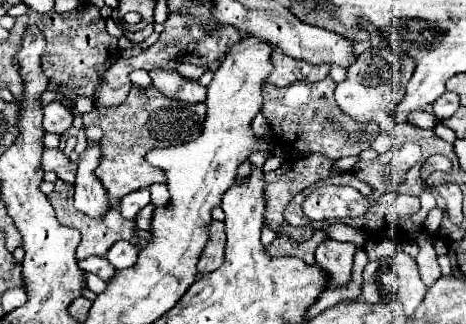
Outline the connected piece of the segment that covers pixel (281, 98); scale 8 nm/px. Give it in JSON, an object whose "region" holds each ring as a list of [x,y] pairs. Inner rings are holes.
{"region":[[[327,76],[321,82],[295,82],[287,88],[275,88],[271,84],[263,84],[263,108],[261,114],[269,120],[273,126],[275,138],[285,146],[301,146],[305,152],[319,152],[329,156],[331,160],[339,160],[345,156],[359,156],[361,150],[370,147],[371,140],[355,142],[349,140],[347,134],[353,130],[365,129],[368,139],[378,135],[380,129],[374,122],[359,124],[355,120],[355,126],[347,118],[333,98],[335,82],[331,76]],[[333,122],[333,124],[331,124]]]}

